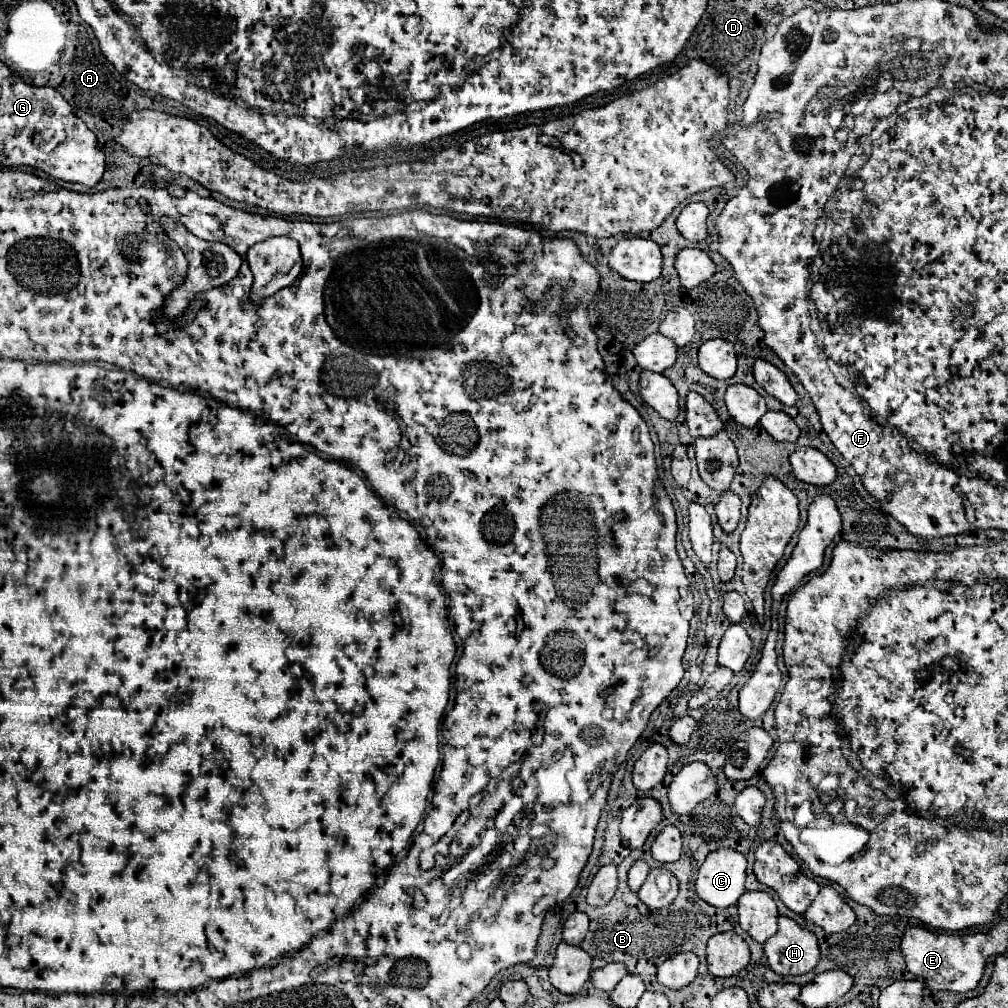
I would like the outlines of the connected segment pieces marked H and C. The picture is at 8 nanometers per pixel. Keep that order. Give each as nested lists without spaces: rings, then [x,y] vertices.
[[[786,916],[778,918],[778,932],[764,942],[764,954],[770,970],[782,976],[806,974],[820,960],[816,936]]]
[[[738,850],[710,852],[696,876],[696,894],[710,906],[728,908],[744,892],[746,858]]]

